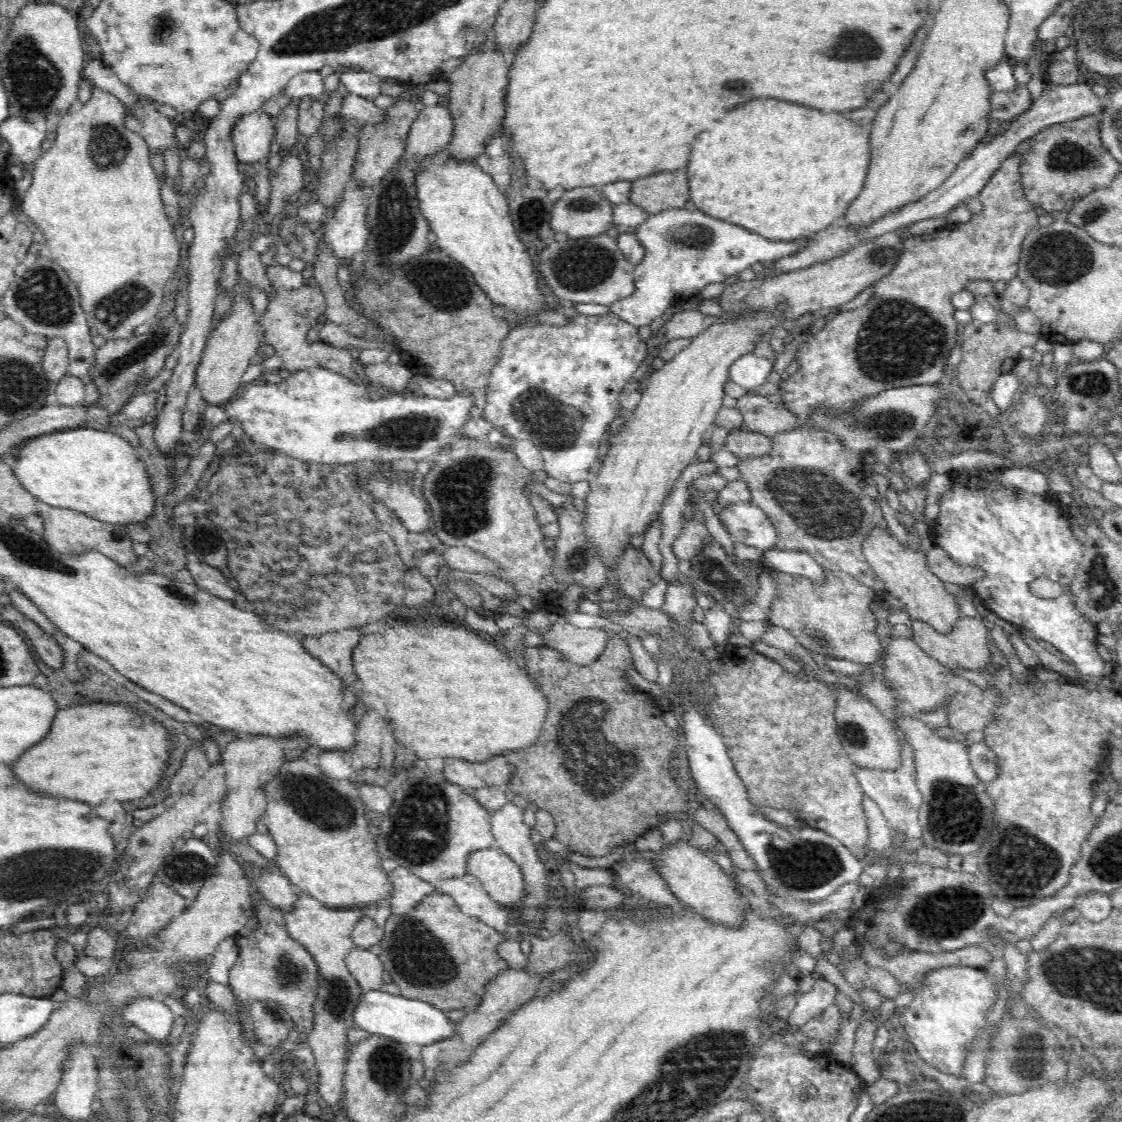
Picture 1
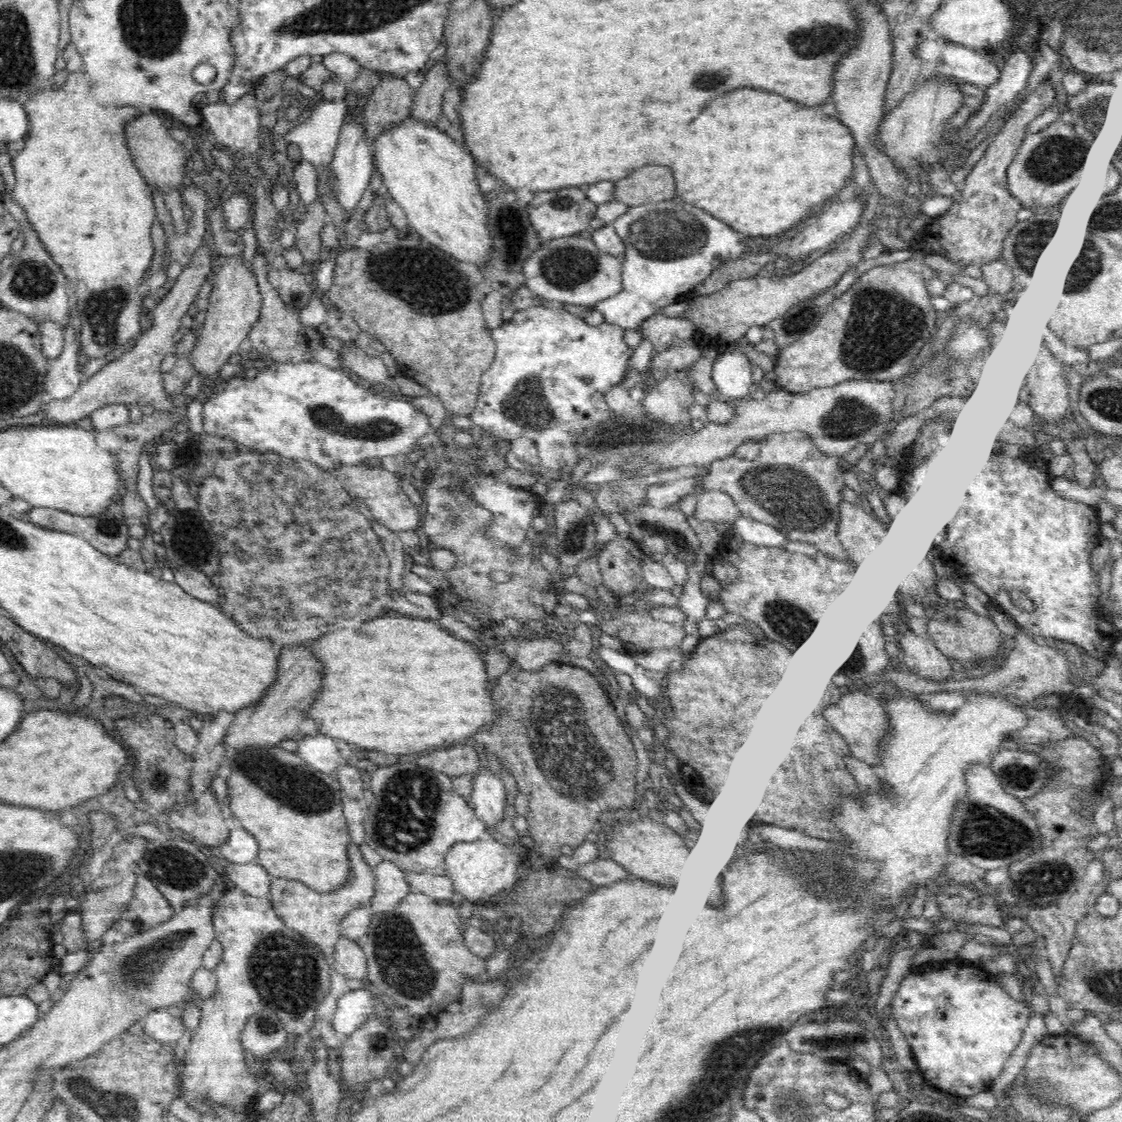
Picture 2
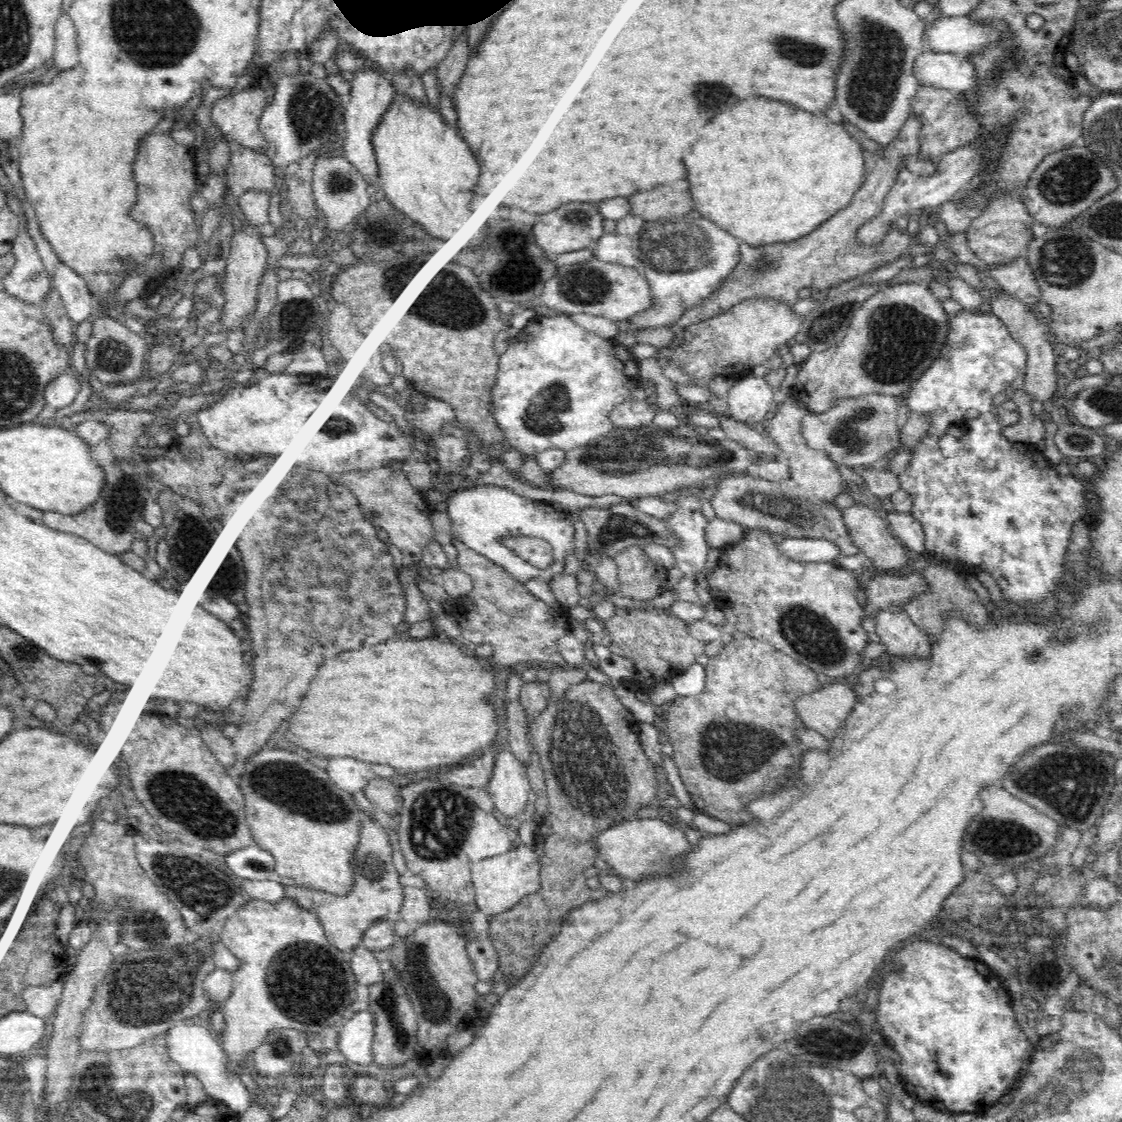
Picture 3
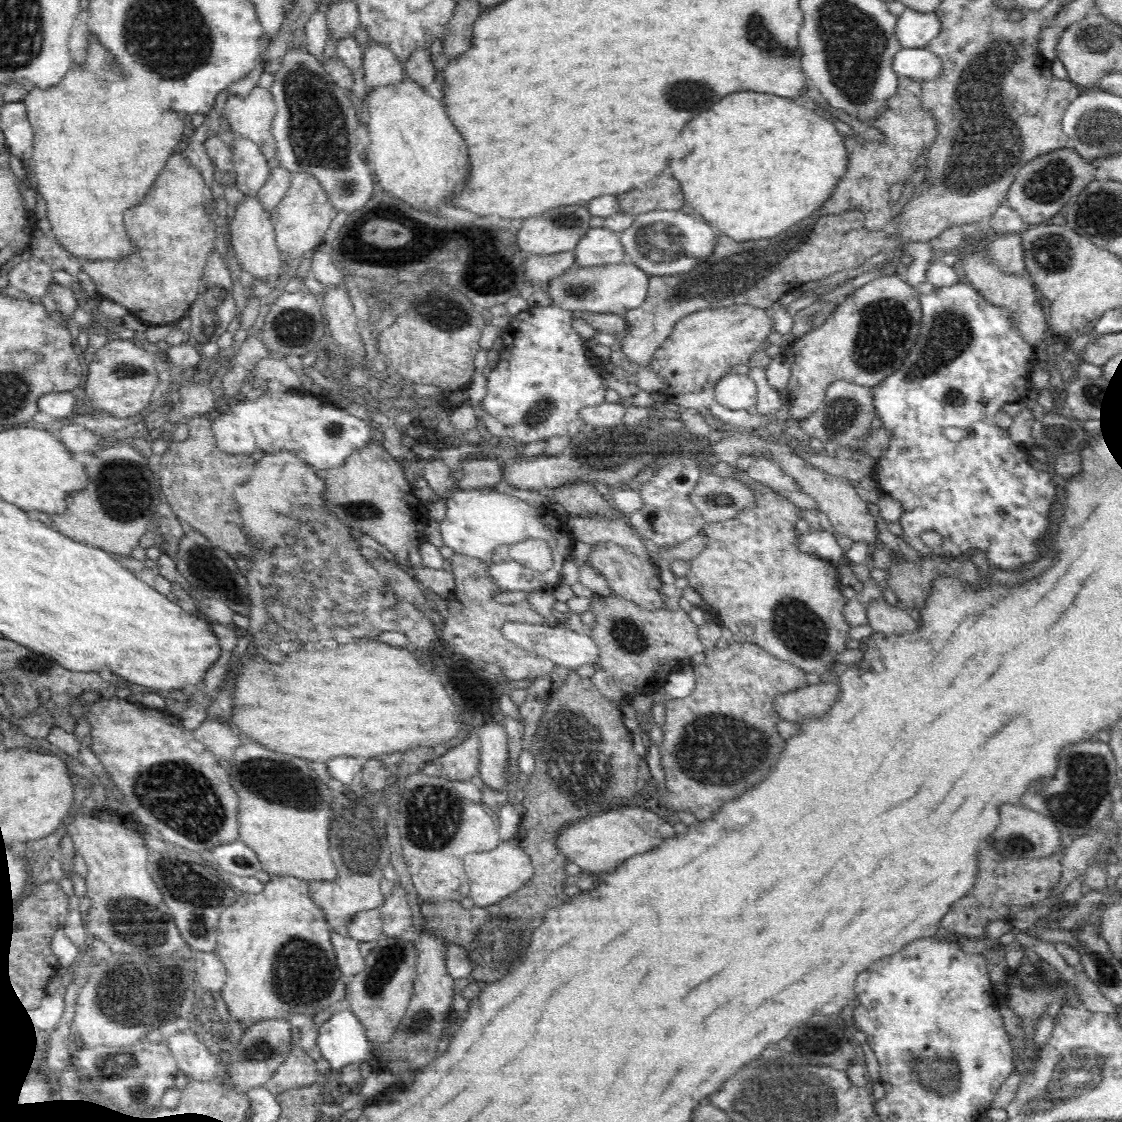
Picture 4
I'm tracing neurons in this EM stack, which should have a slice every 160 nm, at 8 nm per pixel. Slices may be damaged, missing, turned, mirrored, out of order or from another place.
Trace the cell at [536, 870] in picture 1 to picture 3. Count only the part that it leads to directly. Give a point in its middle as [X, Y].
[509, 787]

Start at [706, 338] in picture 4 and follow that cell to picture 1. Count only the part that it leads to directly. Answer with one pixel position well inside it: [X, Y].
[829, 285]

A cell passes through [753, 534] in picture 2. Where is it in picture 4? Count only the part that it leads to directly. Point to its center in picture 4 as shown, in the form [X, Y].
[818, 544]

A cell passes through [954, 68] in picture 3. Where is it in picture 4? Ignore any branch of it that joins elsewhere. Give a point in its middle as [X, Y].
[916, 63]

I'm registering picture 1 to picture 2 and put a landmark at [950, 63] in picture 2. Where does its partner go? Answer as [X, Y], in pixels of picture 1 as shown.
[958, 67]

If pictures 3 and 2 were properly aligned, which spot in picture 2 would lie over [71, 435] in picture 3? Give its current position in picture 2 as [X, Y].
[65, 433]

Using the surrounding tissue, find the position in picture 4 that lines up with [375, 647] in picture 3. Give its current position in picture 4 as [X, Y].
[366, 641]

